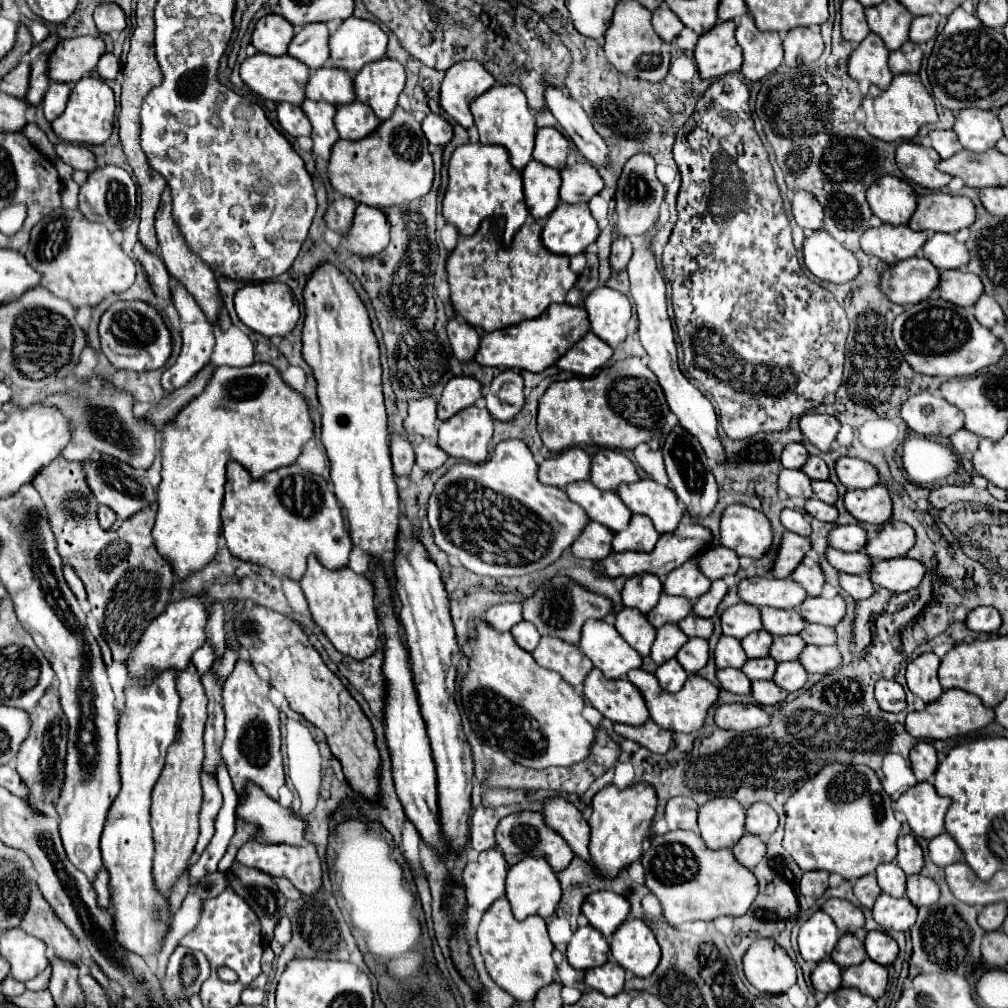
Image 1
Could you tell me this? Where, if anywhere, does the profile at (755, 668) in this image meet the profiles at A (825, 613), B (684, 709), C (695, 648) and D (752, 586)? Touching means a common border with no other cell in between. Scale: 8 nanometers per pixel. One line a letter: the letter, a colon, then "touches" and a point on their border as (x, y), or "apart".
A: apart
B: apart
C: apart
D: apart

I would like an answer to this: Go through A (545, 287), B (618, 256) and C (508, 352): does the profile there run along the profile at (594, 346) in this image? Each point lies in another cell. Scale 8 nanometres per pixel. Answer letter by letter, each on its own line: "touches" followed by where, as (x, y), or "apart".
A: apart
B: apart
C: touches (571, 347)

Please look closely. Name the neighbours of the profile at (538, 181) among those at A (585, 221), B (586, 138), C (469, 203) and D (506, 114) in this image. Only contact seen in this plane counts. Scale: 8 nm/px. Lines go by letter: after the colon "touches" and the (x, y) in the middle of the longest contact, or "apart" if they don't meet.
A: touches (552, 211)
B: apart
C: touches (523, 193)
D: touches (526, 165)

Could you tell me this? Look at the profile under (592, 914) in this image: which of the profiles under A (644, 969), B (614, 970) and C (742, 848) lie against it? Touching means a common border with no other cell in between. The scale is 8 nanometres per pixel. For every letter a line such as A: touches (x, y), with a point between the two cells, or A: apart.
A: touches (619, 926)
B: apart
C: apart

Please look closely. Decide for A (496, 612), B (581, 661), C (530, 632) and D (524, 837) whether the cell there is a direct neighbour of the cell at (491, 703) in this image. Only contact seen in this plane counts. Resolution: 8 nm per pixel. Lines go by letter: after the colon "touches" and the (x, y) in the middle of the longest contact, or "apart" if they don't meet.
A: touches (496, 627)
B: touches (551, 670)
C: touches (517, 643)
D: apart

